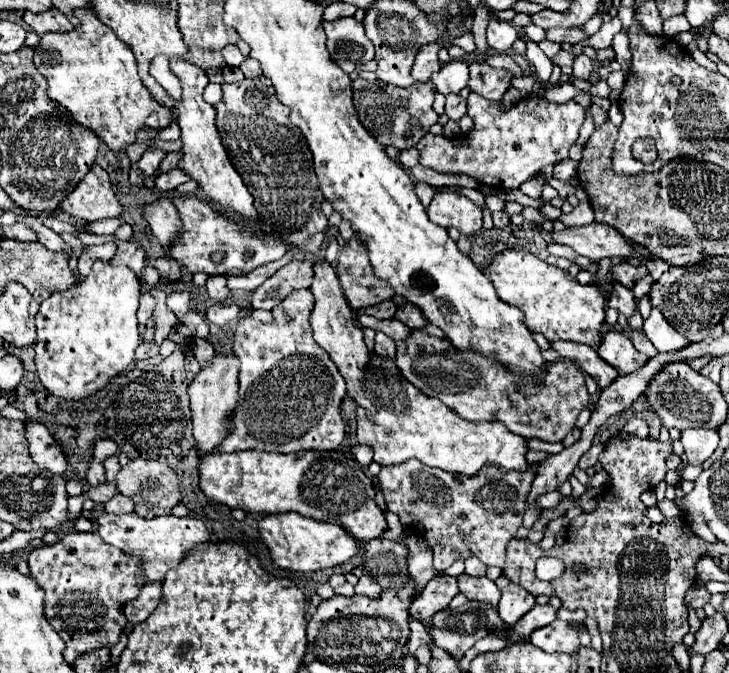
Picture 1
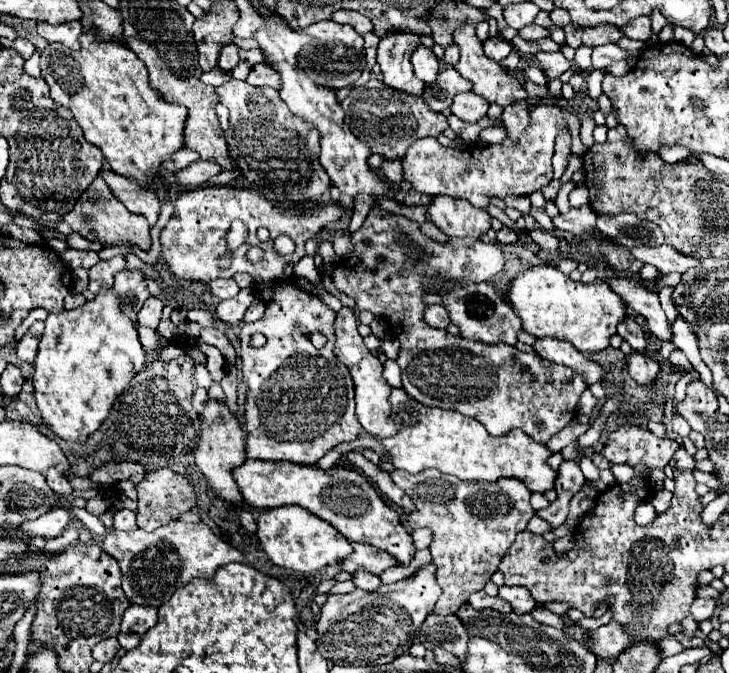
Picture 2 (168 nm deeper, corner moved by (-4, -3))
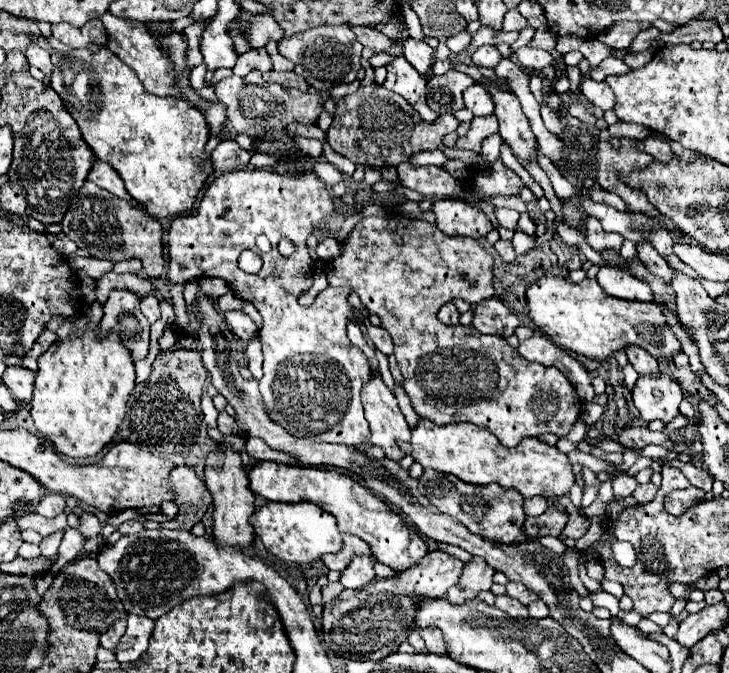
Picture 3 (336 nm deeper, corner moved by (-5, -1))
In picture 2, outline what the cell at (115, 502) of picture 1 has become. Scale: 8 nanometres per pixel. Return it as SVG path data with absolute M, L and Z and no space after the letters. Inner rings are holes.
M119 510L119 512L115 512L115 530L133 532L135 528L137 528L135 512L131 512L131 510Z

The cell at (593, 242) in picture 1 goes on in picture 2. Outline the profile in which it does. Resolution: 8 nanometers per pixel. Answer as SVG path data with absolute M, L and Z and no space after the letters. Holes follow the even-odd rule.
M639 246L635 250L631 250L635 254L637 260L641 260L643 264L651 264L655 266L659 272L663 274L671 274L671 272L685 272L689 268L697 268L699 260L693 256L685 256L677 250L673 250L671 246Z

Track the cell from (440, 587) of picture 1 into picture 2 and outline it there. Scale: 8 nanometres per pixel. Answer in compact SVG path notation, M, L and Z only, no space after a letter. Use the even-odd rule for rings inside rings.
M395 470L391 472L391 478L417 506L415 514L407 514L411 528L425 526L435 536L429 550L433 562L439 566L437 582L443 588L443 594L437 600L433 614L455 614L473 592L485 588L487 580L497 572L503 554L511 542L515 542L515 536L523 532L527 522L535 516L535 510L529 504L531 492L523 482L515 480L463 482L439 470L423 470L419 474Z

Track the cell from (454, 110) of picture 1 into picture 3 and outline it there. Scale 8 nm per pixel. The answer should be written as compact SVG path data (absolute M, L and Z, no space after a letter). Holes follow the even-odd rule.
M474 84L468 90L464 90L464 108L470 110L474 116L486 116L494 112L494 104L488 92L484 92L482 86Z

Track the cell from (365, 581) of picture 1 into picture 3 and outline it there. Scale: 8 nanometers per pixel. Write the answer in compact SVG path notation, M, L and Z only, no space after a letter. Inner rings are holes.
M356 556L350 562L350 566L342 572L342 576L340 576L342 586L356 590L356 588L362 588L368 582L372 582L376 578L372 566L374 566L372 558L368 558L368 556Z

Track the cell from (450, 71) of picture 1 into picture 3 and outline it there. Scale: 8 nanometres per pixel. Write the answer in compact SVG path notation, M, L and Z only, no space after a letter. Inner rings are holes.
M450 70L442 76L430 76L426 84L428 106L438 114L460 110L464 106L462 92L472 84L474 84L474 78L456 70Z

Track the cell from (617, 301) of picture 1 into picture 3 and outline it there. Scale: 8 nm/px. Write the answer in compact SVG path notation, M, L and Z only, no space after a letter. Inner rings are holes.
M632 344L632 348L626 348L626 354L628 354L628 360L630 364L636 368L638 374L646 374L646 372L652 372L652 374L658 374L658 362L656 358L648 356L648 352L644 352L644 348L636 348Z

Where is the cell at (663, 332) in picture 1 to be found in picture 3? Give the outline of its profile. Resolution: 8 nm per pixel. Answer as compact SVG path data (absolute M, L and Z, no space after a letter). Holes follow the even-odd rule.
M604 266L604 268L600 268L596 278L598 278L598 284L604 288L604 292L610 296L626 298L626 300L654 302L652 290L648 288L648 284L644 284L642 280L636 280L636 276L632 276L626 270Z

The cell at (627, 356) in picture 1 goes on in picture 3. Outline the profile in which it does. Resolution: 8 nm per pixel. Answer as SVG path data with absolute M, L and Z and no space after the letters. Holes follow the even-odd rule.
M666 374L640 376L632 390L634 406L640 410L644 420L662 420L668 424L682 402L680 386Z

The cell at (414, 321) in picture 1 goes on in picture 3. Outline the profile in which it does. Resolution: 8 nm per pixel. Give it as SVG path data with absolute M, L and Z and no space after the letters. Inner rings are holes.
M448 302L448 304L444 304L442 308L440 308L440 312L438 312L438 320L442 322L442 324L458 324L458 310L456 310L456 306L452 304L452 302Z

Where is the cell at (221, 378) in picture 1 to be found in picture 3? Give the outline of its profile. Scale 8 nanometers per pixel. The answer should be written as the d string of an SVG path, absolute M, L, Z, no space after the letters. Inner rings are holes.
M222 446L216 454L208 456L204 466L204 482L214 498L214 538L220 544L234 548L246 548L252 544L254 528L250 524L250 516L254 514L254 494L248 488L246 466L242 464L240 452L232 446Z

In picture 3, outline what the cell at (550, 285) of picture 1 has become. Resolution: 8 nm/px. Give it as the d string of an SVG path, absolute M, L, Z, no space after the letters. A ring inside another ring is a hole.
M546 274L528 286L526 302L530 320L546 338L562 346L564 350L582 354L590 360L606 360L616 350L626 348L628 344L638 344L652 356L668 360L680 350L680 342L666 324L660 304L608 296L600 288L598 280L586 278L576 284L568 278Z

